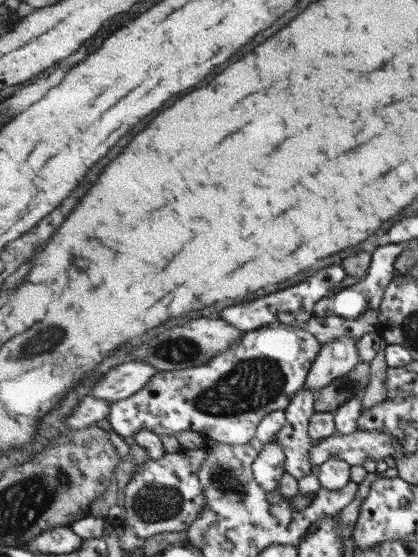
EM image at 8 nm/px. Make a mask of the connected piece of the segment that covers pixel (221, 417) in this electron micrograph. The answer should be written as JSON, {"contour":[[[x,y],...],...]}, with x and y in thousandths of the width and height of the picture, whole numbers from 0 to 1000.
{"contour":[[[656,580],[651,585],[593,596],[493,654],[428,666],[378,666],[313,715],[270,724],[261,750],[266,768],[306,790],[335,770],[416,783],[423,776],[467,772],[507,794],[589,797],[615,783],[617,765],[636,745],[684,736],[730,697],[734,677],[770,623],[770,616],[746,598],[694,583]]]}

